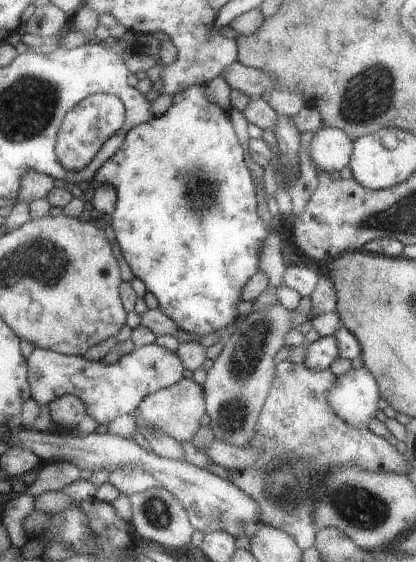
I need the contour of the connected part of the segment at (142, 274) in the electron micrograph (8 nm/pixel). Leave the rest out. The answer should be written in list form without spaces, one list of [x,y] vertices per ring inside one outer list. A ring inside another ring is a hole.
[[[197,85],[186,88],[185,92],[175,94],[173,106],[150,123],[134,128],[128,134],[122,149],[94,178],[96,188],[112,184],[118,190],[119,200],[116,212],[112,215],[112,226],[117,237],[116,240],[134,274],[138,279],[144,281],[147,290],[158,298],[162,312],[176,320],[176,324],[182,330],[198,336],[208,336],[234,325],[235,322],[240,322],[241,316],[238,314],[238,306],[240,306],[240,302],[244,301],[244,288],[250,282],[250,278],[256,272],[262,272],[258,268],[258,260],[260,260],[260,250],[262,250],[264,238],[268,236],[268,226],[258,216],[258,204],[256,204],[256,194],[254,194],[254,182],[250,176],[250,166],[246,160],[246,150],[236,134],[229,110],[211,102],[210,98],[206,96],[207,87],[207,85]]]

